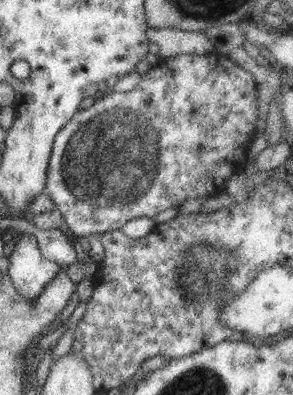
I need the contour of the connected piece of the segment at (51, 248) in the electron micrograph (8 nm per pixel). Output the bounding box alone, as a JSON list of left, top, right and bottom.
[18,216,76,266]

